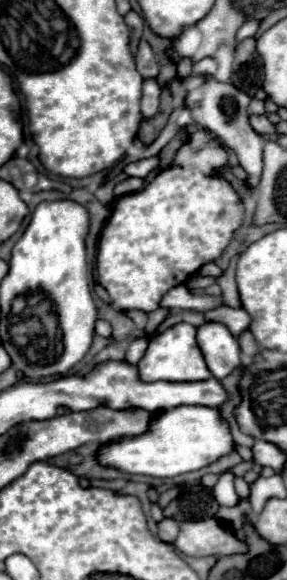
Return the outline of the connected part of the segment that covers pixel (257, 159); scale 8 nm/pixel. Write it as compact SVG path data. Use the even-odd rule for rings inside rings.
M206 77L204 83L184 97L184 107L192 113L194 121L220 137L220 141L232 149L238 155L238 161L242 169L248 173L248 185L256 185L262 173L262 139L260 135L250 127L250 97L236 89L228 81L218 81L214 77Z

